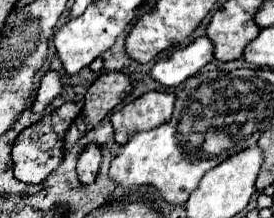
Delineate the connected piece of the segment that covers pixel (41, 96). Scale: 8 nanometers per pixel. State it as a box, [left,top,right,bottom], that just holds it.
[31,71,63,113]

